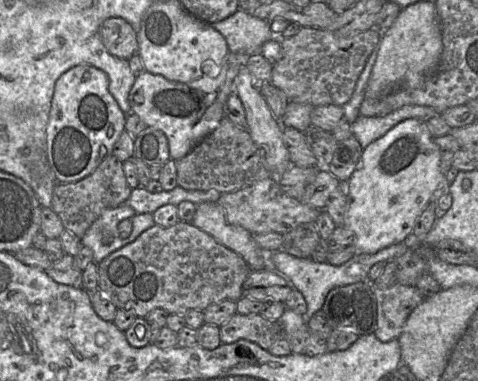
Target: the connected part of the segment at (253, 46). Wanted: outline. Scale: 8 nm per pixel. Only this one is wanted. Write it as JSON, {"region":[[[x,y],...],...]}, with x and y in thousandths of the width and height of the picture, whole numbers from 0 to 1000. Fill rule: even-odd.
{"region":[[[498,26],[441,68],[471,100],[483,139],[525,147],[542,139],[552,113],[573,102],[563,58]]]}

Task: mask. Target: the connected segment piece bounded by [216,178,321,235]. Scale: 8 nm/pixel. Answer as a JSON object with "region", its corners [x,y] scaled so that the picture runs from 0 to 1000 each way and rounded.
{"region":[[[571,467],[542,472],[513,493],[469,507],[452,535],[479,585],[504,593],[529,617],[563,609],[596,614],[630,588],[661,580],[672,554],[600,514]]]}

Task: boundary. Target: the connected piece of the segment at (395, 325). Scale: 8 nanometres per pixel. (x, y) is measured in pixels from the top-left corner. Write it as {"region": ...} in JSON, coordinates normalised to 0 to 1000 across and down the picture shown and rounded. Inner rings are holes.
{"region":[[[828,743],[814,756],[782,745],[789,853],[782,879],[797,898],[833,890],[862,816],[891,782],[868,751]]]}

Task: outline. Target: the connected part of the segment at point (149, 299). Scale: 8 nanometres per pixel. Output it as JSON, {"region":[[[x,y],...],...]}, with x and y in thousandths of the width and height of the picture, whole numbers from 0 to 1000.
{"region":[[[374,580],[354,596],[324,588],[285,630],[205,690],[205,764],[247,811],[278,816],[289,835],[303,835],[328,808],[343,811],[354,824],[385,827],[395,814],[425,816],[437,801],[467,787],[500,787],[508,777],[508,745],[525,711],[502,669],[402,585]]]}

